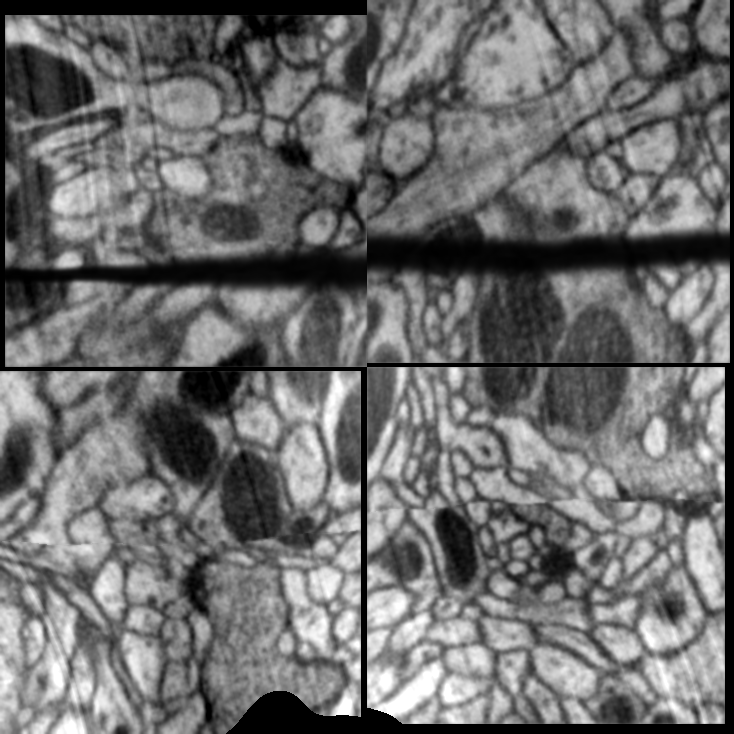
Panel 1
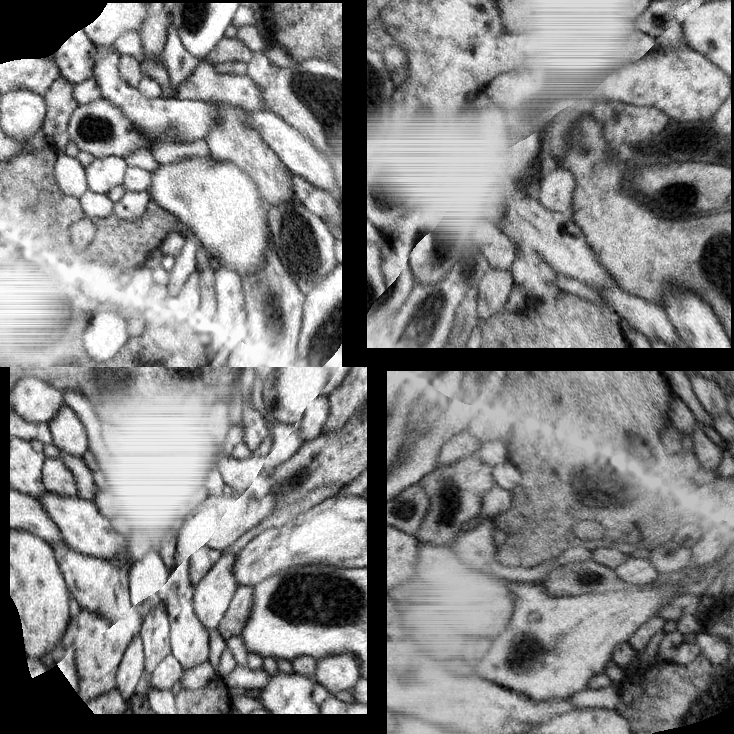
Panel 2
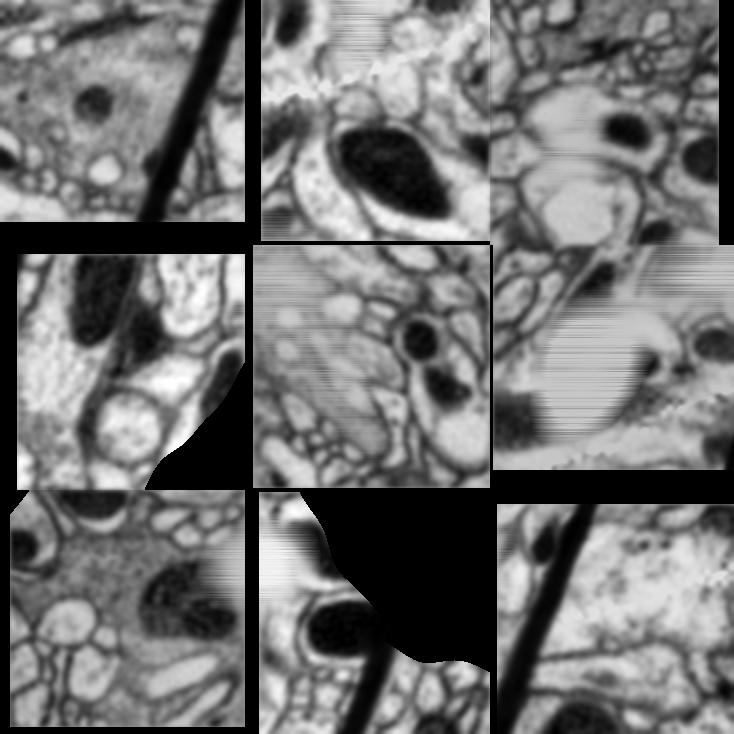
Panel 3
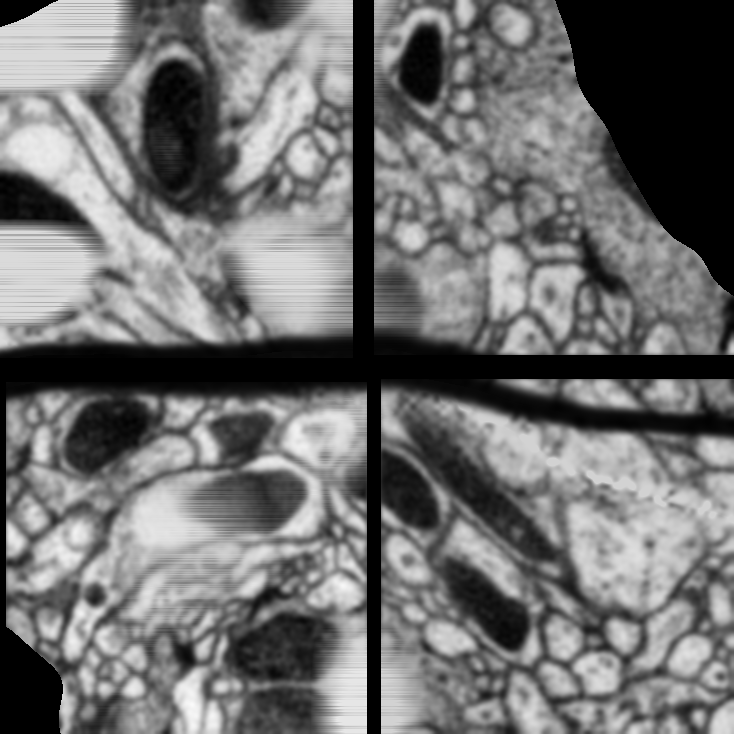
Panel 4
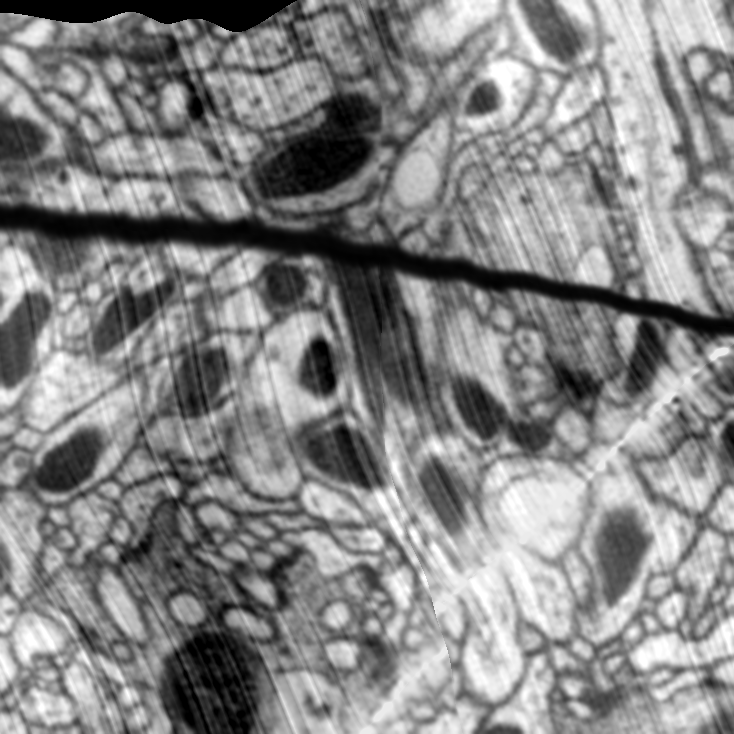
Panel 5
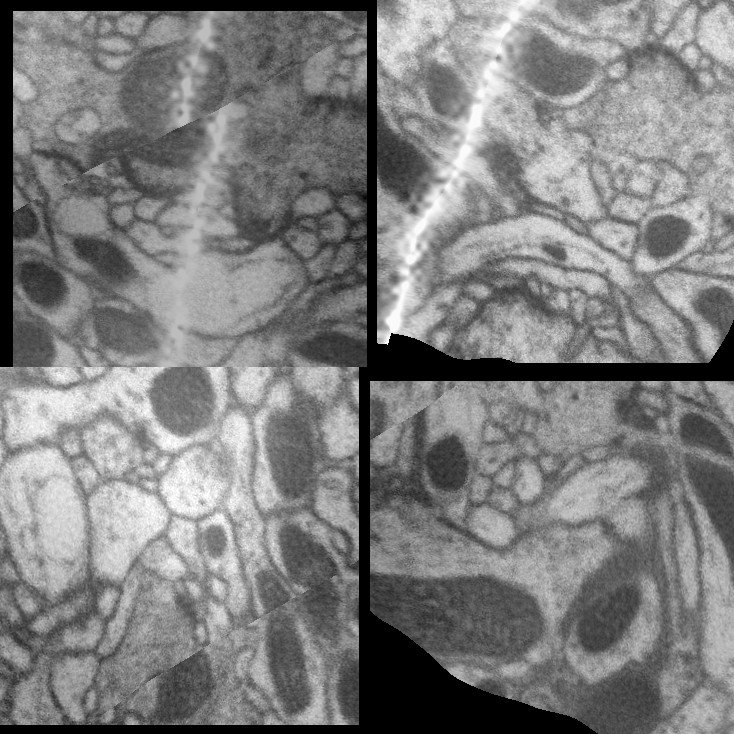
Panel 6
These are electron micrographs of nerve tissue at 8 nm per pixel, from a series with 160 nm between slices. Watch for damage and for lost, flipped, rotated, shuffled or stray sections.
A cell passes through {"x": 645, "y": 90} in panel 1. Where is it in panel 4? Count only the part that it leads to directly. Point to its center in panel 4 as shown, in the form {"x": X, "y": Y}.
{"x": 623, "y": 637}

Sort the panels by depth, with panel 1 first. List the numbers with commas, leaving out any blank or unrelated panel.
1, 4, 6, 2, 3, 5

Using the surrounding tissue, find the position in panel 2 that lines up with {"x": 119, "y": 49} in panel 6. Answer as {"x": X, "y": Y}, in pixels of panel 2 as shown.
{"x": 96, "y": 445}

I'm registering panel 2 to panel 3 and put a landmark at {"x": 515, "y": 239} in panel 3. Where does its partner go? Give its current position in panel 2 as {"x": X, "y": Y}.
{"x": 298, "y": 591}

